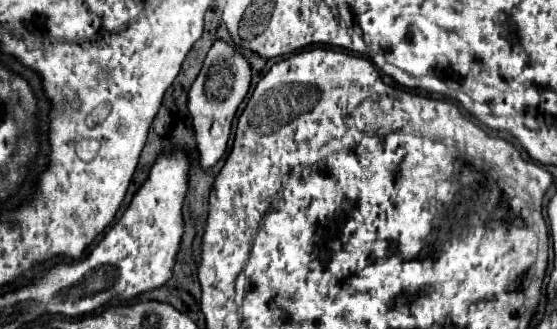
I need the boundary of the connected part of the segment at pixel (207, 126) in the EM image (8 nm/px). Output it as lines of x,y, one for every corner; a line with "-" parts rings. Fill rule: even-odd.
225,40
213,42
207,52
205,64
189,90
189,112
193,116
193,128
199,148
199,162
203,168
211,168
225,152
227,140
231,134
233,118
237,114
239,104
247,96
251,86
251,62
247,56
233,44

